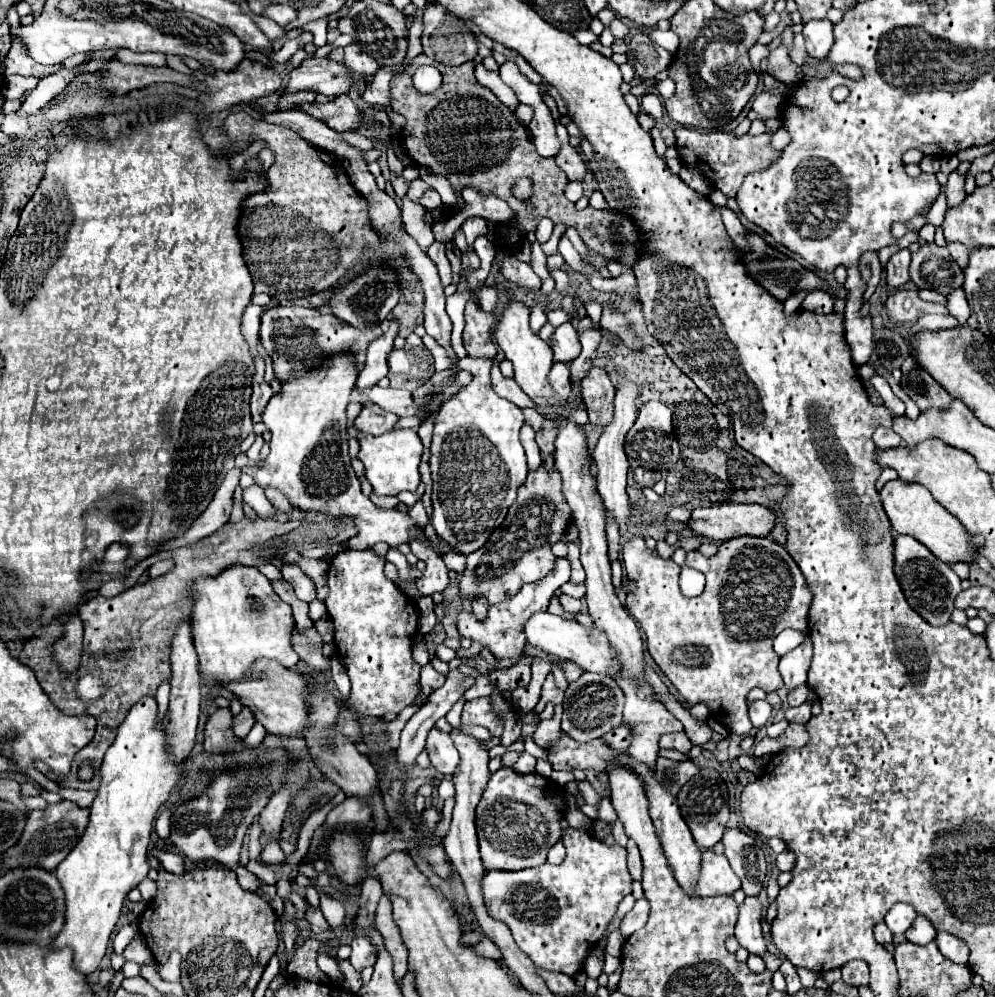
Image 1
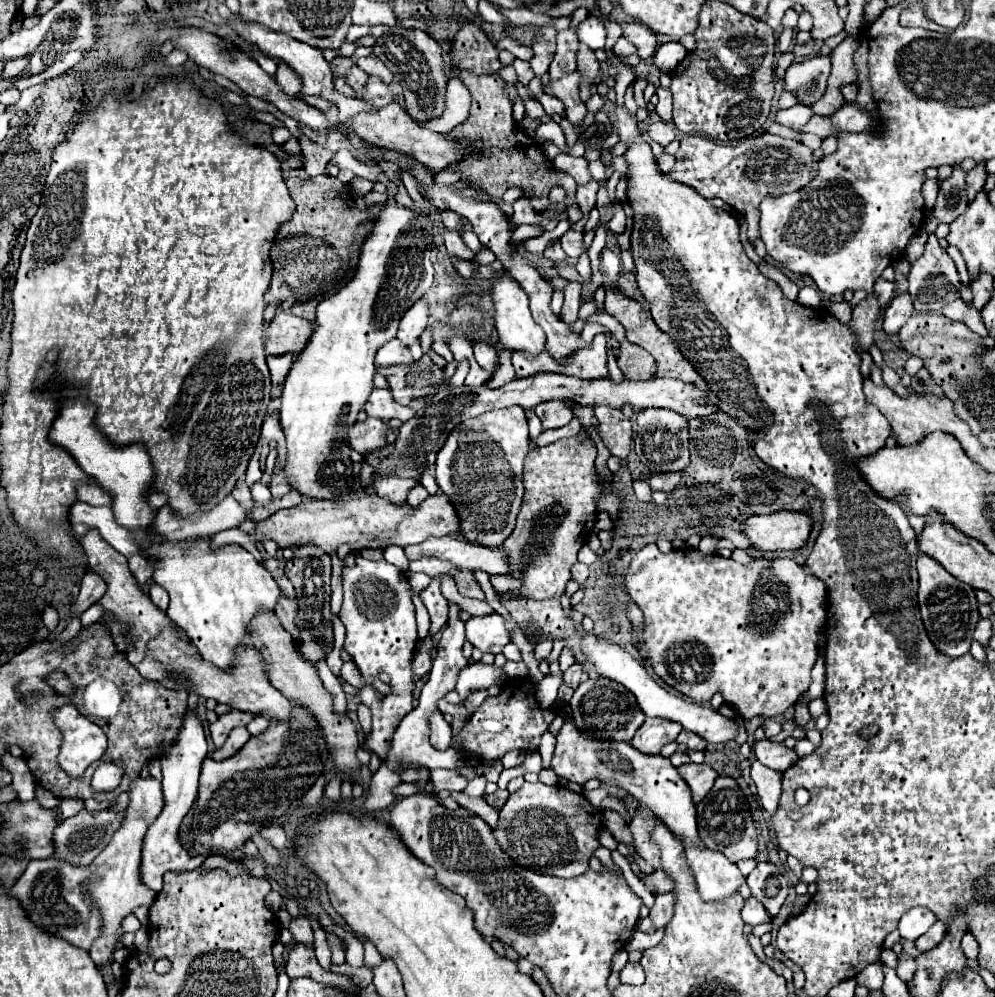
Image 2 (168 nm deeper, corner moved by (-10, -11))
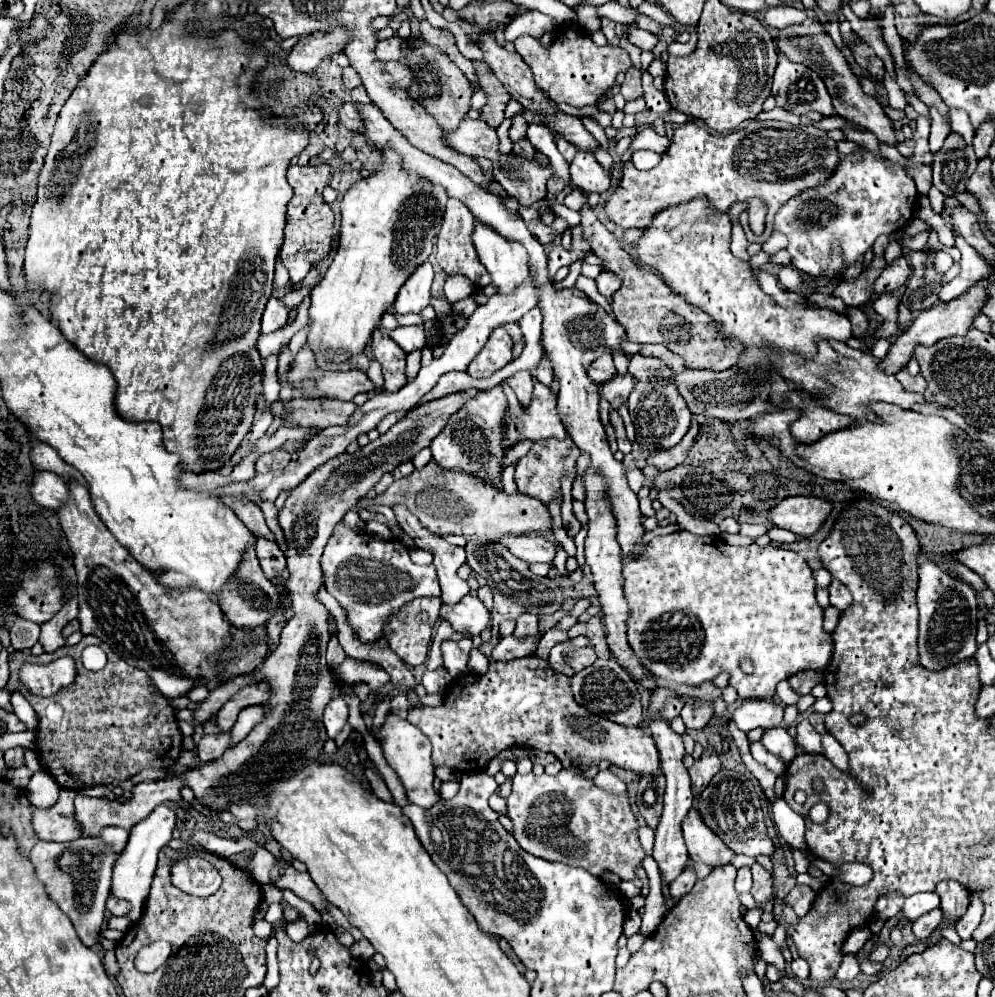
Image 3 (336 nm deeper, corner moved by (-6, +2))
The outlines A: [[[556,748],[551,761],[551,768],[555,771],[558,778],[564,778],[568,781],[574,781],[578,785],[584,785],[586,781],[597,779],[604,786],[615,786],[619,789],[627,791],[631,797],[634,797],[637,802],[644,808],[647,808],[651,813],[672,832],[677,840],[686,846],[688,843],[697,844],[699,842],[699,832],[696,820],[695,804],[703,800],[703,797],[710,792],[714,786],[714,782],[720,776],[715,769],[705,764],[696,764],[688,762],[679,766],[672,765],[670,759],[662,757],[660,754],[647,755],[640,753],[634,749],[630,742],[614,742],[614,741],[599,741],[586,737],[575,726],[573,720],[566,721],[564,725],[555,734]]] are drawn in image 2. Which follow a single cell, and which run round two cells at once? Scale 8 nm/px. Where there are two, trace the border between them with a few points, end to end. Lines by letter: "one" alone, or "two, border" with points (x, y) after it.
A: two, border (676, 767), (681, 779), (690, 790), (691, 800), (694, 804)

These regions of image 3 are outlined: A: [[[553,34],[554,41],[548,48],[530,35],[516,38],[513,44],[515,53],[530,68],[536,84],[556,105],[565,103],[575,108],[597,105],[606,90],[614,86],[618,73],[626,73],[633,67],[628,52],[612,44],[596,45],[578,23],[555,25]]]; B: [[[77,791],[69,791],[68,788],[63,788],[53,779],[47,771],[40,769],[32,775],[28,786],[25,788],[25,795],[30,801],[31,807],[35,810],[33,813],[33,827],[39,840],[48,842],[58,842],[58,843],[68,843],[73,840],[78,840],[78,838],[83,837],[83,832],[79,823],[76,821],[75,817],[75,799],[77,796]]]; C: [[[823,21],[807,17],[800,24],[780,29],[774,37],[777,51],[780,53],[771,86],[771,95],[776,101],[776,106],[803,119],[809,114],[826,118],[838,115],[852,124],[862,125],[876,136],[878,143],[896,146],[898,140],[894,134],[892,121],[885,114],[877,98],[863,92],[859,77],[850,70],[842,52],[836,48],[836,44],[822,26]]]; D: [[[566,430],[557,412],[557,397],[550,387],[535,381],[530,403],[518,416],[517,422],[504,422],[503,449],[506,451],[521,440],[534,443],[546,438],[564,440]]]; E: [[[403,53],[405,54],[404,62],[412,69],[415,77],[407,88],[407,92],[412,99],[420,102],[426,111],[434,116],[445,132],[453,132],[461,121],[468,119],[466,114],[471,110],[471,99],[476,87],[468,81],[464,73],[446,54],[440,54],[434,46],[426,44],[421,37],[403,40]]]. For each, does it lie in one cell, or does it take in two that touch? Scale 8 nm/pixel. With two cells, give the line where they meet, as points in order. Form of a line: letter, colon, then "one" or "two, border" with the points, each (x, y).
A: one
B: two, border (61, 787), (54, 803), (48, 808), (37, 808), (35, 810)
C: two, border (780, 54), (794, 62), (805, 64), (820, 78), (837, 114)
D: one
E: one

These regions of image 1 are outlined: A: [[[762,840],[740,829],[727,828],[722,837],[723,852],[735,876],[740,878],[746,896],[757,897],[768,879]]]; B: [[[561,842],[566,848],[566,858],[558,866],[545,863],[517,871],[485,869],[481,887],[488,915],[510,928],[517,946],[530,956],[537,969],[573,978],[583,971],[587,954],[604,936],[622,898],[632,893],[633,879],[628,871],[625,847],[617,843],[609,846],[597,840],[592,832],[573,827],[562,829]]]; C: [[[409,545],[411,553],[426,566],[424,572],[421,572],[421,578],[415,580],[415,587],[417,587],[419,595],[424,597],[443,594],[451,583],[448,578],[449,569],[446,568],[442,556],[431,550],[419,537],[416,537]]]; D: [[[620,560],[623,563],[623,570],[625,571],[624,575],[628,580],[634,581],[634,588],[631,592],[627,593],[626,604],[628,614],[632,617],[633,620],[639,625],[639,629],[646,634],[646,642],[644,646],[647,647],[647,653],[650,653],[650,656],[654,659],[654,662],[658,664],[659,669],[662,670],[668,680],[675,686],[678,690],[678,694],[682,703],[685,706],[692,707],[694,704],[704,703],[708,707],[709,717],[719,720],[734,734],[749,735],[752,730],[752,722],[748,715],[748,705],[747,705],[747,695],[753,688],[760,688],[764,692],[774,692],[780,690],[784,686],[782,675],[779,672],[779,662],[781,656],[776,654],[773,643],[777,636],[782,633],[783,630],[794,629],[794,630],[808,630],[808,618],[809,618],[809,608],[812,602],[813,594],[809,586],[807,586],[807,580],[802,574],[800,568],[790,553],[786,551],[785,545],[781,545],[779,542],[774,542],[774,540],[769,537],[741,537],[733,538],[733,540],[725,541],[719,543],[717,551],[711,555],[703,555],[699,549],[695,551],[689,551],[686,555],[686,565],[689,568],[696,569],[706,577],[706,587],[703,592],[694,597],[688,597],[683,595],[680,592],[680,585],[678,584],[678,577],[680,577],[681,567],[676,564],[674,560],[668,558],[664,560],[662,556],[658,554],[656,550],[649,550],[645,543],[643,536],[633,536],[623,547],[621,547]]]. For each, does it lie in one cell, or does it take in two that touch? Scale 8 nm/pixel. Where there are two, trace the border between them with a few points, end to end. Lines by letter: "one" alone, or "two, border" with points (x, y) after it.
A: one
B: one
C: one
D: one

